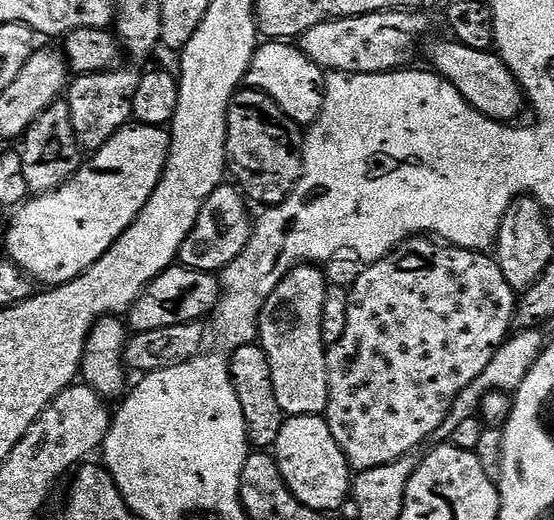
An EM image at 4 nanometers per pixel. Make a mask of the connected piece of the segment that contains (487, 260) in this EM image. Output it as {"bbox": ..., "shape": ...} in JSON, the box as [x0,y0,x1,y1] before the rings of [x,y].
{"bbox":[324,236,516,471],"shape":[[[426,236],[407,238],[391,254],[381,258],[379,262],[369,263],[363,270],[366,271],[355,280],[354,286],[349,287],[348,325],[344,327],[344,336],[340,336],[339,342],[326,351],[330,403],[326,405],[324,417],[328,428],[332,428],[332,436],[336,436],[336,444],[340,444],[344,456],[355,471],[392,464],[406,454],[415,453],[419,449],[417,446],[425,438],[434,438],[436,428],[444,424],[456,396],[460,396],[460,392],[464,392],[464,388],[468,388],[468,384],[472,384],[472,380],[476,380],[476,376],[480,376],[480,372],[488,368],[492,356],[496,356],[498,349],[511,337],[516,305],[516,291],[508,284],[508,280],[504,280],[504,272],[500,272],[497,261],[489,253],[461,250],[459,246],[439,244]]]}

